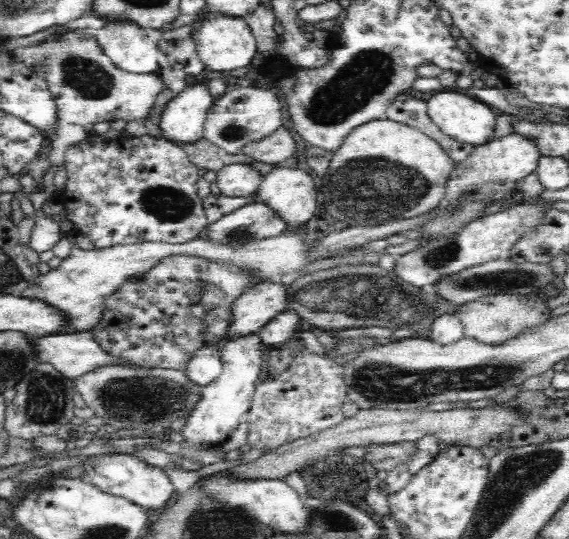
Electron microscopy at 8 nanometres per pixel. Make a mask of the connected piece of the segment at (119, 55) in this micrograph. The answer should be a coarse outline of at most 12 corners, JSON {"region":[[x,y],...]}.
{"region":[[106,21],[97,42],[118,70],[161,70],[158,45],[137,24]]}

